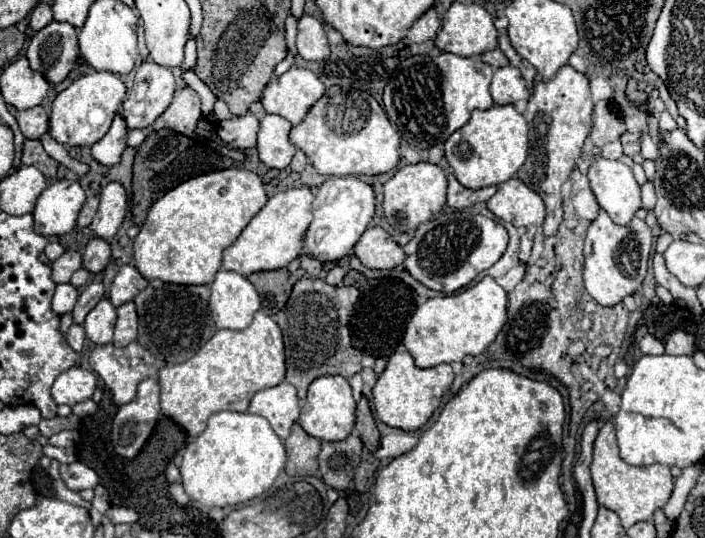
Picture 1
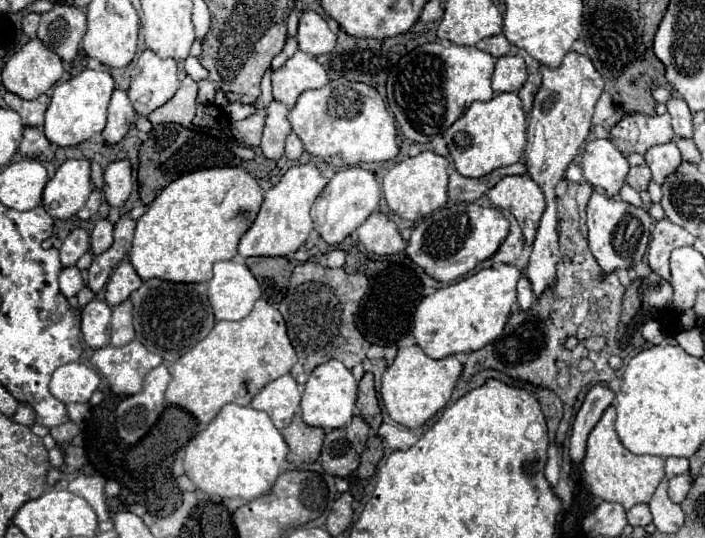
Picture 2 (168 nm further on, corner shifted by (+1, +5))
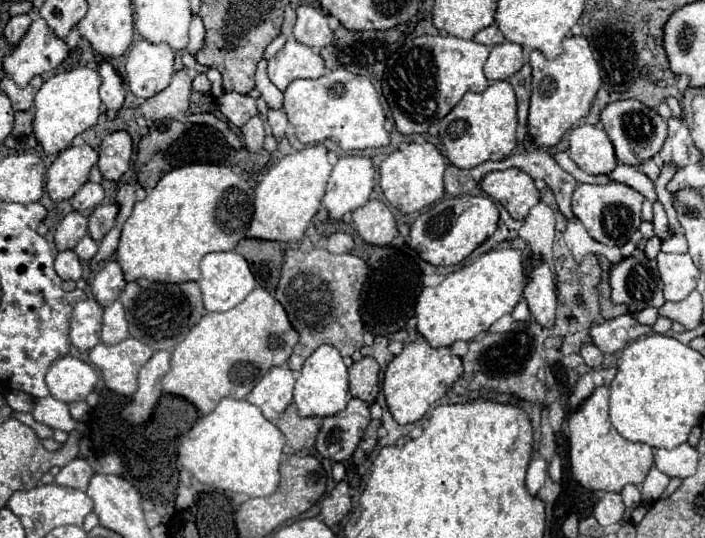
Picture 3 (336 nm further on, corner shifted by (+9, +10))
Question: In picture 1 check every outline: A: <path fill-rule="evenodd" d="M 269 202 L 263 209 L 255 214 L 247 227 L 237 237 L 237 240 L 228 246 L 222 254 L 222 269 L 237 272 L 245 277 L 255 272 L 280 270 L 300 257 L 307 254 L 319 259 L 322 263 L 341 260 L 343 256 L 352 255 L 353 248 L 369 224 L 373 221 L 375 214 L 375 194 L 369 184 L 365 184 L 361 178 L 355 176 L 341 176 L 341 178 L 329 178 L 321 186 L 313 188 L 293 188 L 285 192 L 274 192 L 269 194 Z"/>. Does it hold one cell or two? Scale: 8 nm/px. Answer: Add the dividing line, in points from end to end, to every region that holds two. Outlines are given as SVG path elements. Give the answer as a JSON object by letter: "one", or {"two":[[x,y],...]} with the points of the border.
{"A":{"two":[[312,188],[312,218],[305,230],[301,243],[303,252]]}}

